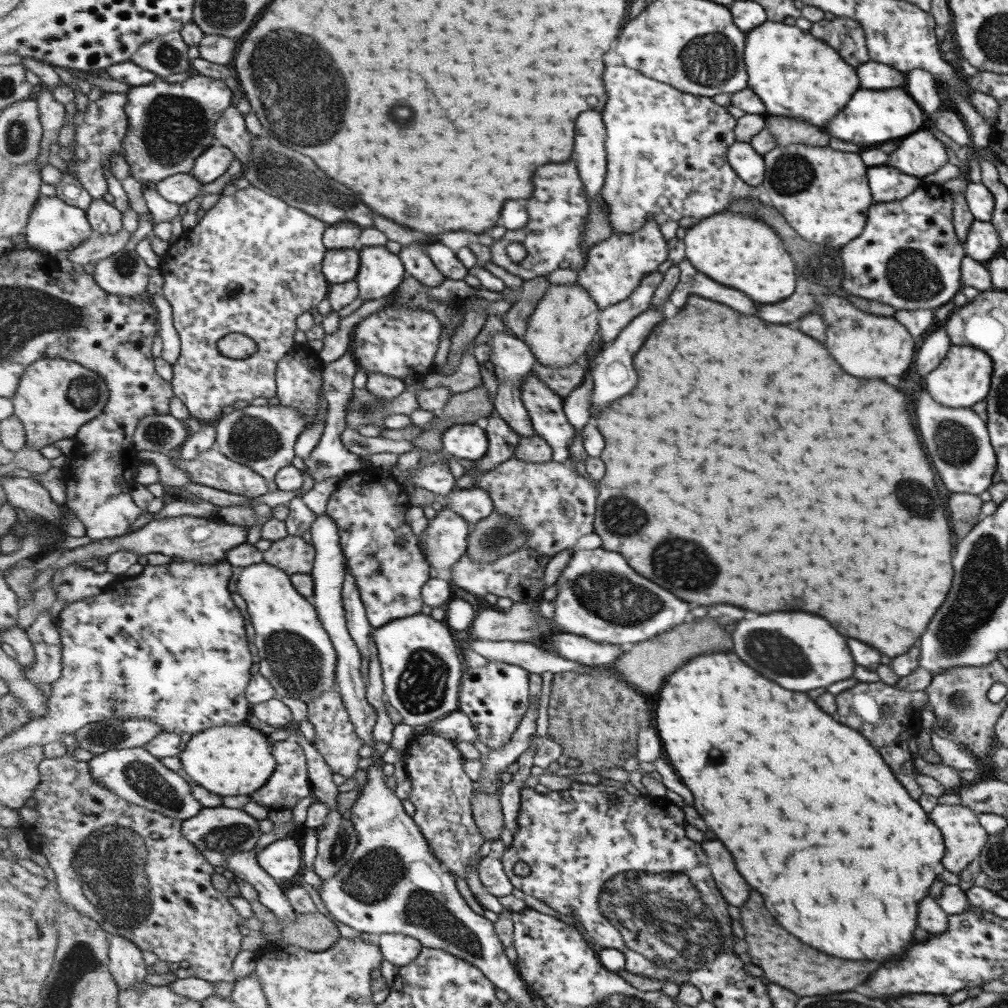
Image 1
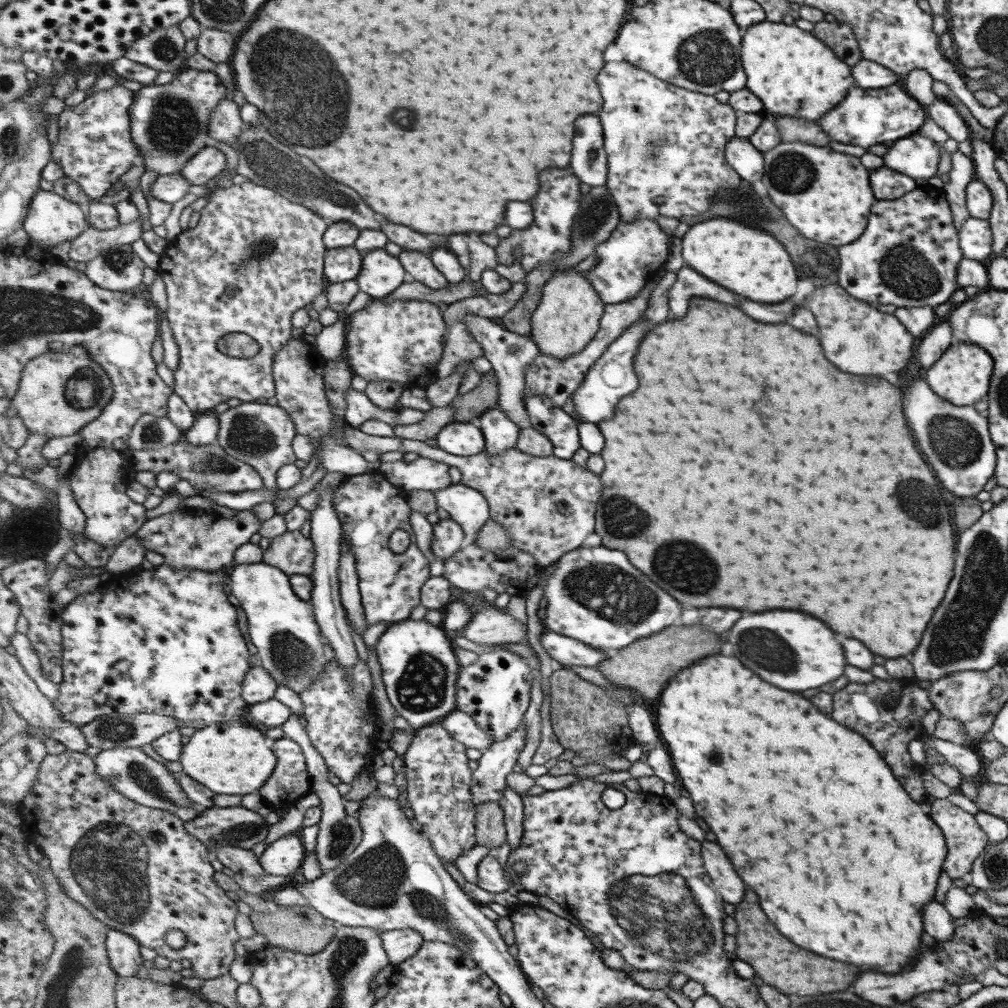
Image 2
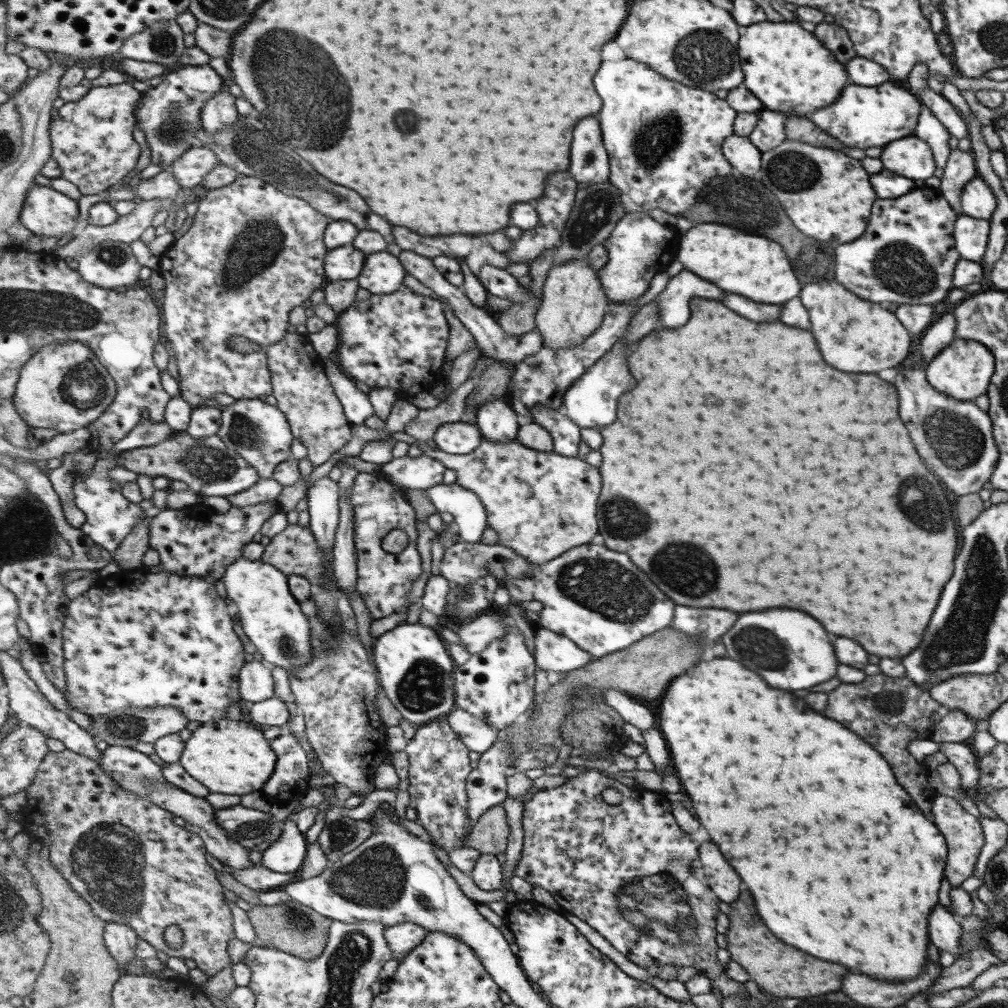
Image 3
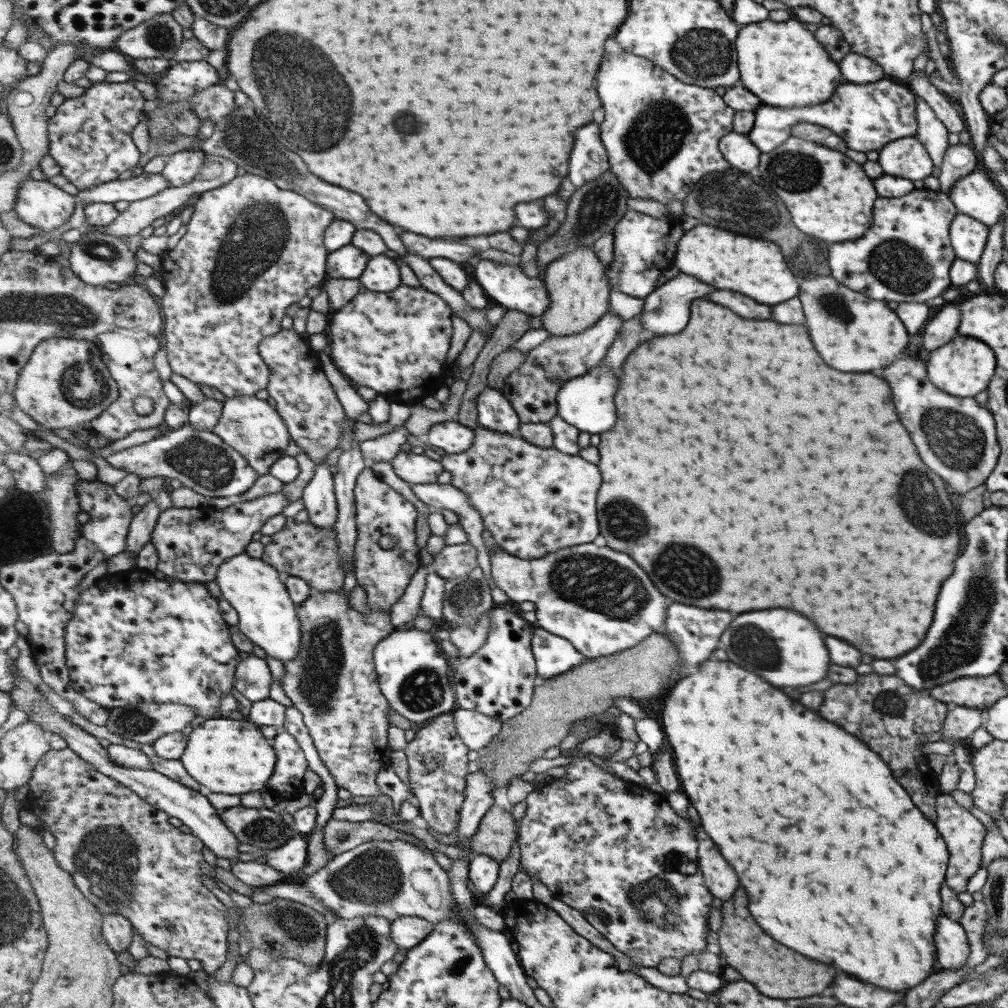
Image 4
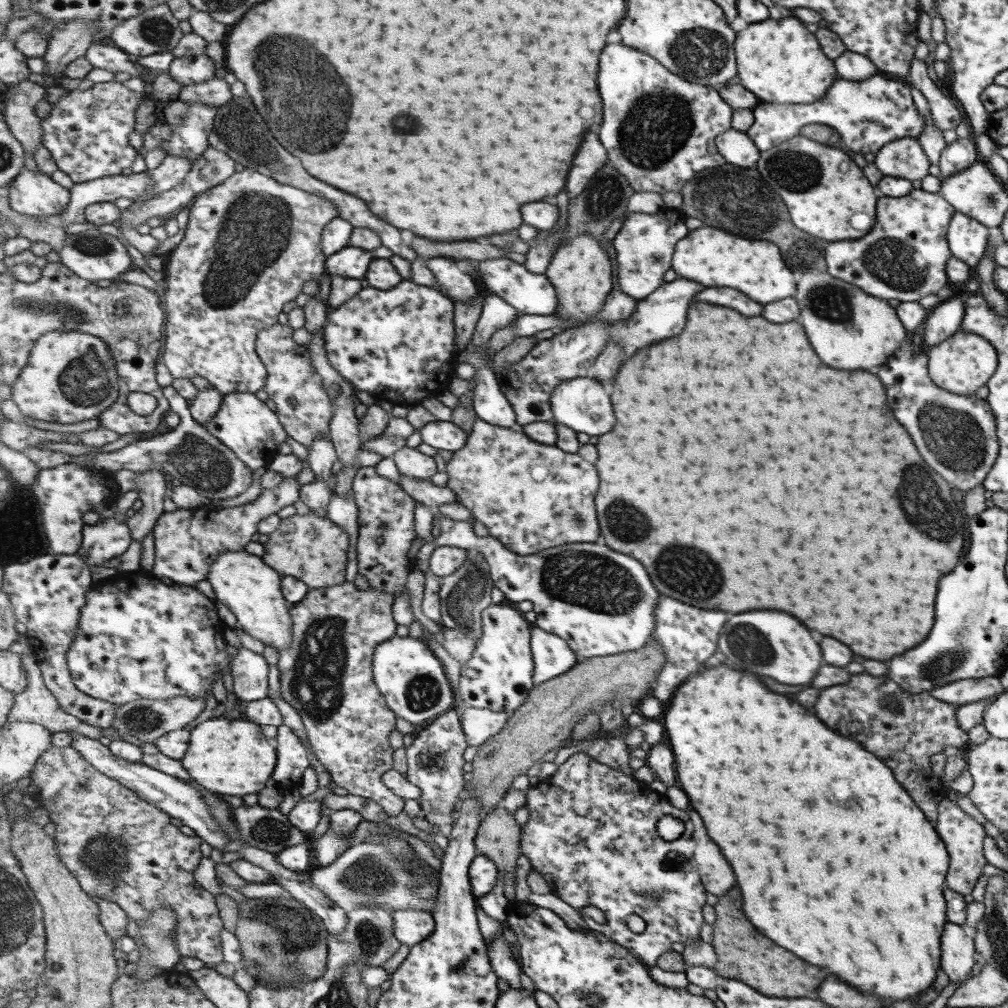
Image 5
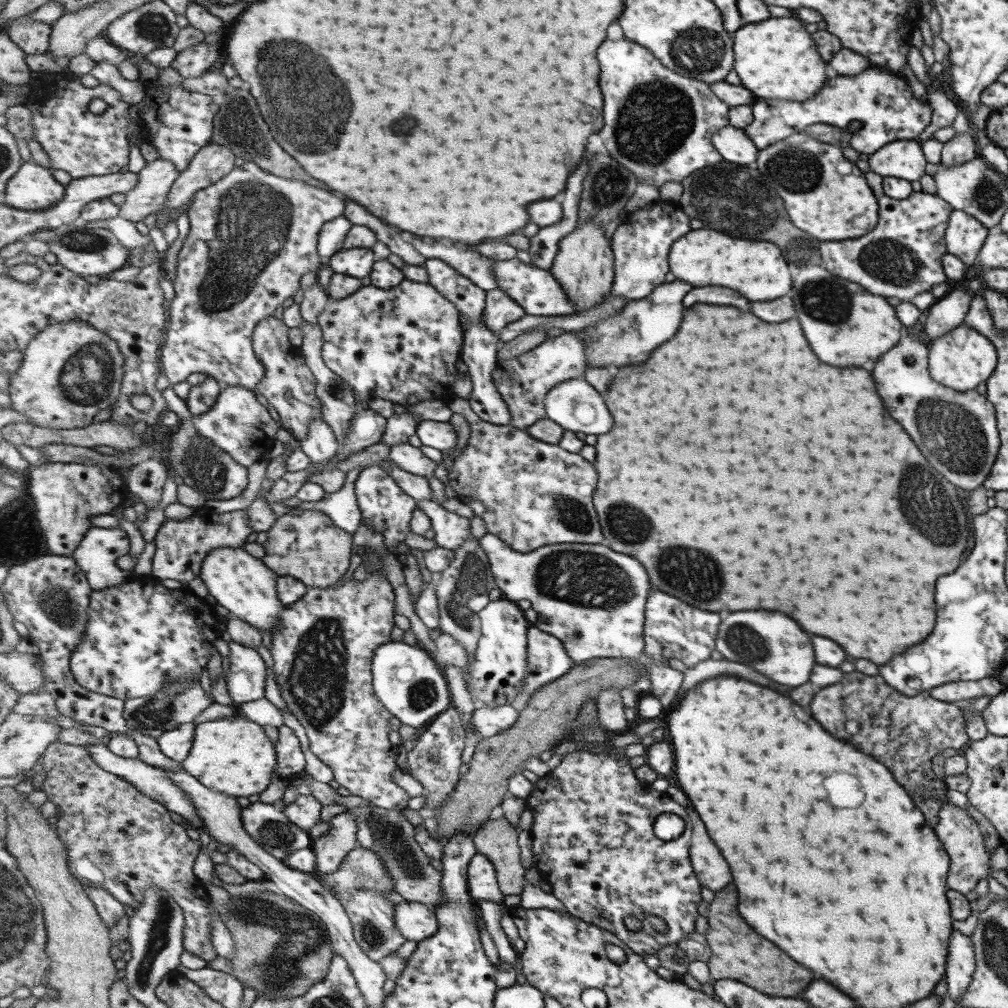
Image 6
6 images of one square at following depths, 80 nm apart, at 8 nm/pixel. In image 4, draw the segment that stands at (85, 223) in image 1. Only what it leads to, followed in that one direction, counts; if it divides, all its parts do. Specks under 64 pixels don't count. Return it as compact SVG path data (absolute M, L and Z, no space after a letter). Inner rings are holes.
M29 178L21 185L15 211L27 224L50 232L69 222L75 206L74 195L53 185L49 180Z

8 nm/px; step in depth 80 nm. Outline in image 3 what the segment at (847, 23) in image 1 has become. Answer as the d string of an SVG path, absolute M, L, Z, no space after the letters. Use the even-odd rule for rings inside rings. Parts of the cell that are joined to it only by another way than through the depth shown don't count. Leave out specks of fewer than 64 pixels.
M821 21L815 30L813 36L835 56L837 62L845 64L856 55L855 49L851 46L851 41L845 29L842 26L833 23Z

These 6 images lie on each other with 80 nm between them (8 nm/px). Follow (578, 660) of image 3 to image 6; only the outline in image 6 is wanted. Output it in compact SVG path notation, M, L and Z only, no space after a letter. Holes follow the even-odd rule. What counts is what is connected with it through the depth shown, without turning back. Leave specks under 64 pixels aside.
M533 625L528 630L527 662L529 677L519 691L522 703L545 686L565 677L575 666L560 638Z

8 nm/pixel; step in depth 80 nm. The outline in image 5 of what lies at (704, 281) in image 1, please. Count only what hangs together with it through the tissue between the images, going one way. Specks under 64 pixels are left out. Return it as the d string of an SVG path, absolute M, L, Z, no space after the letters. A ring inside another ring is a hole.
M675 278L674 281L666 282L655 293L652 293L651 296L637 302L635 315L631 315L632 317L628 318L628 320L619 320L614 323L609 343L622 346L626 352L624 357L624 360L626 360L633 348L639 350L643 346L649 346L649 344L655 344L659 340L667 340L667 338L673 338L673 336L681 334L685 324L687 324L689 306L691 306L693 298L699 292L703 292L703 290L705 290L703 284L691 282L687 278L679 278L679 280Z

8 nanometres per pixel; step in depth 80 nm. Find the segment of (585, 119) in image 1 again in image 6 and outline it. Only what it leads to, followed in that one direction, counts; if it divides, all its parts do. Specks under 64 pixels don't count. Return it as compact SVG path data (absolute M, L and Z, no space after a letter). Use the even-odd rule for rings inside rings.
M589 156L583 160L581 168L571 174L567 190L565 190L564 219L546 231L539 232L530 238L529 252L532 265L541 270L550 270L560 251L560 243L563 238L571 235L578 228L581 198L583 195L583 182L589 174Z

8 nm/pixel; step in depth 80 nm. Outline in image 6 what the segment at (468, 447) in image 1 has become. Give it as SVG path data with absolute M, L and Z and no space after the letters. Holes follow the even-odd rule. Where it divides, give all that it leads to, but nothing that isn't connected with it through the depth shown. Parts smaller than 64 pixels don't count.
M423 420L417 424L416 434L422 445L440 452L451 452L456 449L459 440L458 432L450 422Z

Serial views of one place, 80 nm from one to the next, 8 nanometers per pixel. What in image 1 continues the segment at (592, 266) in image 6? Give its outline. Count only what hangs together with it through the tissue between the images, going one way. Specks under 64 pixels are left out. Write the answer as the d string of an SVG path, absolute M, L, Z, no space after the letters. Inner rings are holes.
M580 282L551 283L548 293L531 316L528 329L522 338L531 347L538 363L553 368L571 366L591 349L600 332L601 316L601 307Z

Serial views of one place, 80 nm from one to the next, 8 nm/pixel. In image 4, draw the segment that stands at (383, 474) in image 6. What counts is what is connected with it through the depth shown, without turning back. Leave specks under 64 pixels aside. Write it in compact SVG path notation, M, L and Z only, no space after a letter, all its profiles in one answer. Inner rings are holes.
M371 467L366 468L359 475L354 493L356 494L356 523L358 524L357 584L364 587L368 605L375 610L391 612L393 606L405 594L413 576L422 565L416 531L417 508L413 502L405 500L403 494L399 494L387 482L383 482L371 470ZM385 534L397 538L395 548L383 549L379 546L379 540Z

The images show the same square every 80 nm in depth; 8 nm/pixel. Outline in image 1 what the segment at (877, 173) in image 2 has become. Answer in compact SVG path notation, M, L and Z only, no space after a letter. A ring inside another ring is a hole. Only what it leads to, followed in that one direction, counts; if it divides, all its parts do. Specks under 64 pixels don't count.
M891 166L867 168L867 184L873 196L873 202L894 202L901 200L921 185L921 180L901 174Z

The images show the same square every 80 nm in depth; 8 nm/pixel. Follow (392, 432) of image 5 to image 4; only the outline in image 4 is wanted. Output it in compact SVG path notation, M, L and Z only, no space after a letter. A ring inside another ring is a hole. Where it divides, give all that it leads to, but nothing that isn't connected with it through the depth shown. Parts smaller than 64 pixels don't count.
M397 426L389 434L383 434L379 438L368 438L359 445L361 454L373 462L391 462L400 453L400 446L406 442L407 433L405 426Z

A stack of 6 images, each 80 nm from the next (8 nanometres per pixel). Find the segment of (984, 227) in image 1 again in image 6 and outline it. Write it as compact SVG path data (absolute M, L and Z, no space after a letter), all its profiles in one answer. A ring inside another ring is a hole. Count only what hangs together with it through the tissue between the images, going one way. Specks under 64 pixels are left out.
M952 210L944 231L946 252L969 267L976 261L988 230L975 218L961 210Z

